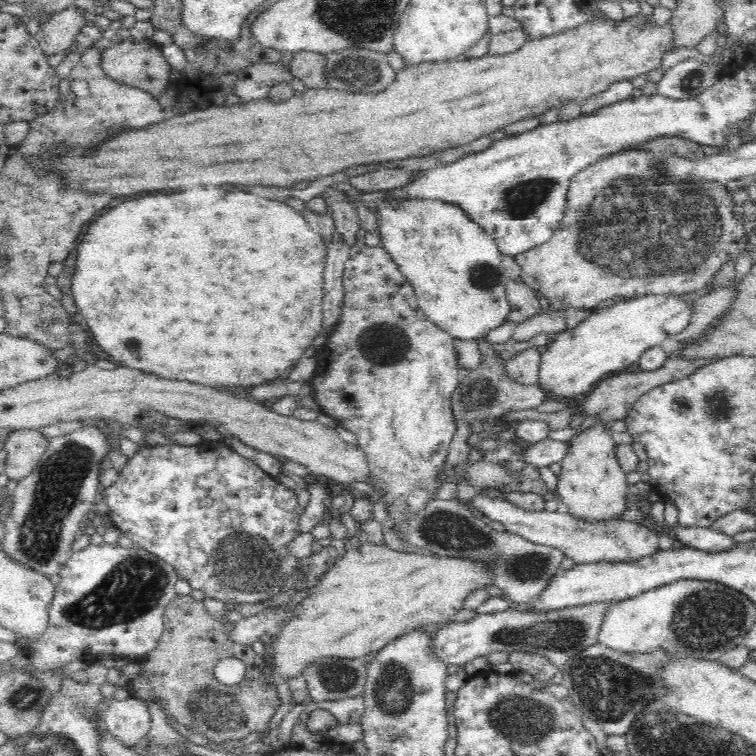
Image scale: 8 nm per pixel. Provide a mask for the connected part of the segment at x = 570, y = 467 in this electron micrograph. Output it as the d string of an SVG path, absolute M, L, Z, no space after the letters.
M600 420L588 428L582 428L576 436L572 436L567 444L566 454L561 460L561 473L557 482L558 494L561 496L561 502L564 508L570 513L580 518L588 520L614 519L618 514L622 514L628 508L629 498L626 495L626 473L621 469L618 462L618 446L620 441L609 424Z

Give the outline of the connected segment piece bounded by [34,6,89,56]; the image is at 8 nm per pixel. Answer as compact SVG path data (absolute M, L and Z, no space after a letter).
M72 6L41 23L34 37L46 55L54 56L69 48L86 24L89 24L86 10Z

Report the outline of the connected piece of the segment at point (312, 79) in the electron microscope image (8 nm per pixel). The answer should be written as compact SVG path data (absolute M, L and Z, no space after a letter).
M299 50L293 53L289 66L292 77L300 79L308 89L324 89L324 55L314 50Z

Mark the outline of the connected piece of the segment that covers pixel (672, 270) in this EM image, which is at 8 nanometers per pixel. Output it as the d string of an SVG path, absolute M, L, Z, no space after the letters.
M630 150L624 153L616 154L614 157L598 162L596 165L590 166L588 169L576 174L571 180L568 190L567 214L564 221L560 224L560 229L553 235L551 240L518 254L515 259L520 267L522 274L520 279L528 283L536 292L542 292L552 305L558 308L566 309L574 307L583 309L585 312L596 309L600 306L602 300L628 300L635 299L647 294L688 294L688 292L696 292L702 290L718 276L718 272L722 270L722 266L726 264L736 264L742 256L750 256L754 250L754 244L748 238L748 228L746 222L736 218L734 208L737 204L734 202L732 192L726 187L726 183L716 179L709 179L696 175L694 173L686 175L684 178L678 175L668 175L669 162L665 162L663 155L657 154L654 150L634 151Z

